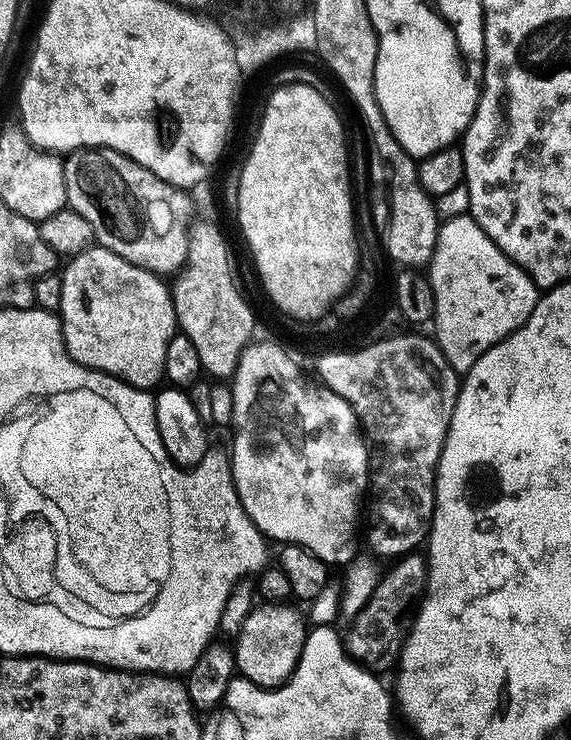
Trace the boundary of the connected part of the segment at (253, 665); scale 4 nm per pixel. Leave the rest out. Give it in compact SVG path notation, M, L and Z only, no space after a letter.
M285 602L283 604L265 604L261 603L259 606L253 608L252 612L246 618L244 622L242 622L241 630L239 635L235 637L234 640L234 651L236 657L236 669L235 671L239 673L239 675L245 676L246 679L254 681L254 683L259 686L259 688L278 688L280 685L285 684L287 680L291 680L292 673L297 671L300 666L300 655L302 654L302 650L304 649L304 643L308 641L308 634L310 631L309 625L306 623L304 625L304 620L300 617L300 612L296 608L291 608L293 605L291 603Z

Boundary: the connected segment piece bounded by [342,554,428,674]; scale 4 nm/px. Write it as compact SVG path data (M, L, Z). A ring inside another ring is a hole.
M423 555L401 556L387 573L381 575L376 589L370 594L366 606L357 616L351 617L348 633L343 633L344 649L358 664L364 665L369 672L384 674L388 667L395 665L404 649L404 640L416 619L416 610L424 598L428 586L428 562Z

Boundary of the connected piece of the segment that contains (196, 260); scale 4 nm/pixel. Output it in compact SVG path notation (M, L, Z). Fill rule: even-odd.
M203 220L192 235L188 259L184 267L175 273L176 281L170 284L176 322L179 331L194 342L201 369L209 377L216 376L212 378L230 378L236 372L242 350L253 339L254 335L249 331L251 317L237 299L236 289L232 288L224 242L219 232Z

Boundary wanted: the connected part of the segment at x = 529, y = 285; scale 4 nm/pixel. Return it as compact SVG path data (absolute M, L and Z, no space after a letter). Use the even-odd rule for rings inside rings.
M470 214L441 223L426 275L434 290L434 339L457 374L471 370L490 346L514 334L530 318L538 299L536 283L498 250Z

